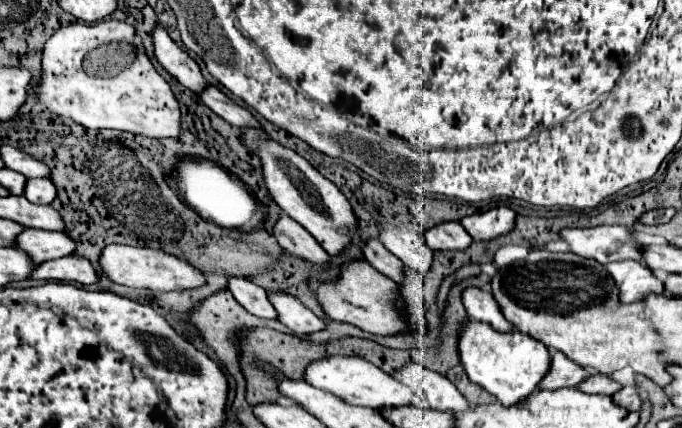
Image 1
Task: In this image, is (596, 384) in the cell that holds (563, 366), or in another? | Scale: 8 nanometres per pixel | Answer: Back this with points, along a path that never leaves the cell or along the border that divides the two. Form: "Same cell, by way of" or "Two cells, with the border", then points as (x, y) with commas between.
Two cells, with the border (578, 387), (581, 386), (582, 382), (585, 382), (589, 378), (589, 376), (594, 376), (594, 374), (599, 373)

